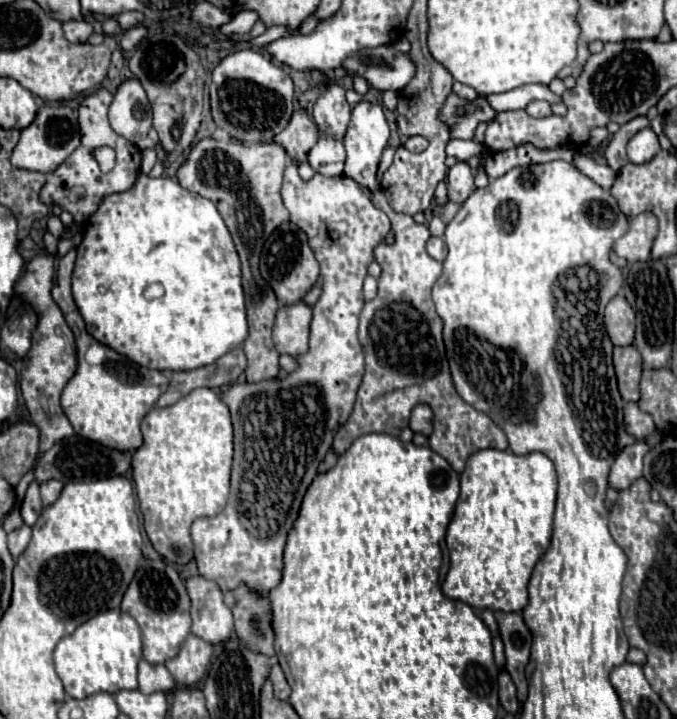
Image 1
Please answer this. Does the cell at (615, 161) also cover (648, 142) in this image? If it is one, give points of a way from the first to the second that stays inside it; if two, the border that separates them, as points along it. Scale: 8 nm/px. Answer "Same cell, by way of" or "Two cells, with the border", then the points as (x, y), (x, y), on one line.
Two cells, with the border (629, 162), (627, 158), (628, 141), (638, 131), (651, 128)

